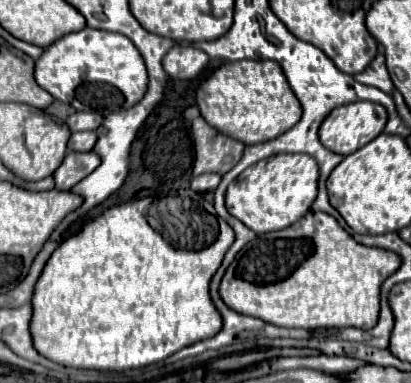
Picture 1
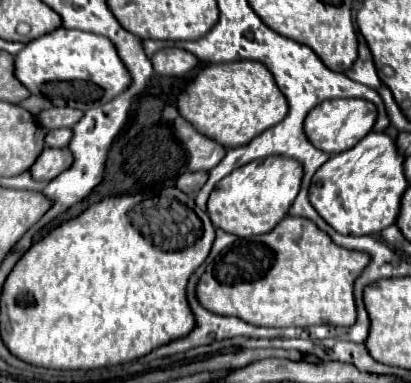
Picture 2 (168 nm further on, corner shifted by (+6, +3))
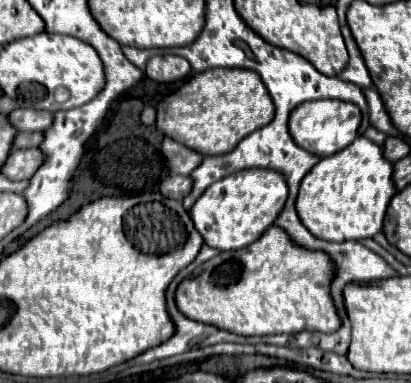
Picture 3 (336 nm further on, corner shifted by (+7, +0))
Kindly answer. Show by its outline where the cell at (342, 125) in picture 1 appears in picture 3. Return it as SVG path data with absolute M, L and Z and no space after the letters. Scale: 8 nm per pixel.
M314 100L314 102L304 102L296 110L292 110L288 126L294 142L300 148L320 158L326 158L350 146L358 136L360 124L362 124L362 112L360 108L356 108L356 104L348 104L340 100Z

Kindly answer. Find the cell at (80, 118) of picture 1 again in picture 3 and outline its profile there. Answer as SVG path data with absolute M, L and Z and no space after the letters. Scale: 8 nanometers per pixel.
M20 108L20 110L10 112L10 120L22 132L36 132L36 130L44 132L52 126L52 112Z

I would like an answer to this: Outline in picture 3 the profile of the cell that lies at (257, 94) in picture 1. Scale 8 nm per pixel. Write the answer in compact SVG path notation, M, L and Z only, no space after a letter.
M216 68L194 74L184 86L168 94L158 106L156 126L162 134L182 142L206 156L226 154L248 134L270 124L274 118L274 102L254 70Z

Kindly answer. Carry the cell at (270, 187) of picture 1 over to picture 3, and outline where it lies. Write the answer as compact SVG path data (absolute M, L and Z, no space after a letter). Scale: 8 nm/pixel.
M266 168L240 170L214 182L192 206L192 220L204 242L218 250L238 250L256 242L274 224L288 198L284 174Z

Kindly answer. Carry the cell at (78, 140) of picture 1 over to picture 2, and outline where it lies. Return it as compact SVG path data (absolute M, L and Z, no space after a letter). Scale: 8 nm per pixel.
M55 129L55 131L49 131L47 133L45 145L47 147L67 147L69 137L71 137L71 131L69 129Z

